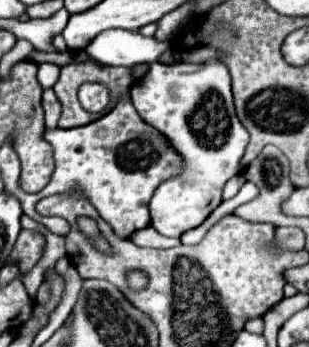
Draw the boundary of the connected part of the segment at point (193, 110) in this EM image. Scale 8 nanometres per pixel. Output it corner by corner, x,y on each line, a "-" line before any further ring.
209,60
207,64
187,64
187,62
175,62
175,64
161,64
153,62
145,78
139,78
131,86
131,100
139,116
155,126
161,134
165,134
175,150
187,160
185,170
179,176
169,178
163,182
151,202
151,226
161,232
163,236
179,238
183,232
197,228
219,204
221,204
221,194
223,186
229,178
239,174
239,160
249,144
249,132
243,128
235,114
233,106
233,96
231,96
231,76
227,72
227,66
221,60

